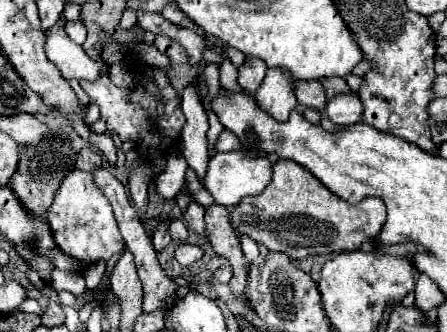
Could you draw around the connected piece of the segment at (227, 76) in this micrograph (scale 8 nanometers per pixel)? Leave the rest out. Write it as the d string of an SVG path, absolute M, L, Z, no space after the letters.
M224 60L222 68L220 68L220 84L226 88L232 88L232 90L242 90L236 82L236 68L228 60Z

